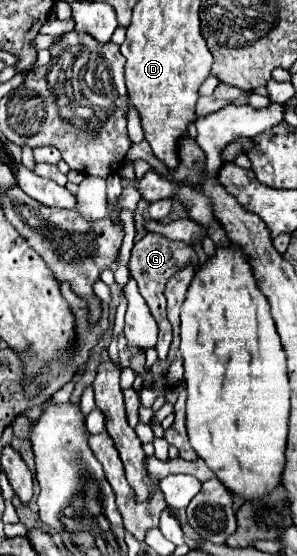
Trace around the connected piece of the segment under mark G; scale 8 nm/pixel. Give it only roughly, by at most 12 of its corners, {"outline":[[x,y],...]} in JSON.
{"outline":[[148,232],[132,248],[130,274],[158,322],[158,360],[172,328],[164,284],[186,266],[200,268],[190,244]]}

